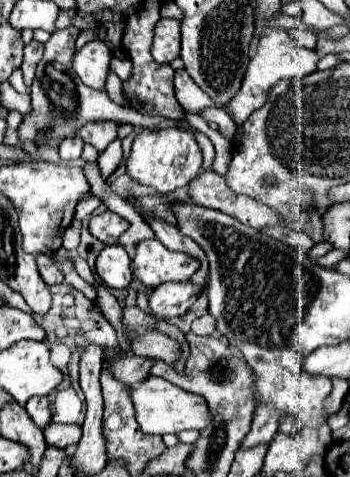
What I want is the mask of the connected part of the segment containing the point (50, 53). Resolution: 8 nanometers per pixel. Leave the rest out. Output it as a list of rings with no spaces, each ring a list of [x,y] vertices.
[[[75,26],[55,30],[51,38],[45,44],[45,54],[41,62],[37,64],[35,80],[31,86],[31,112],[23,116],[23,122],[17,128],[19,142],[31,140],[35,146],[45,146],[55,140],[55,146],[59,146],[65,138],[75,136],[75,130],[83,126],[83,122],[101,122],[101,120],[115,120],[115,122],[129,122],[133,126],[159,126],[159,128],[191,128],[187,122],[181,120],[167,120],[167,118],[153,118],[153,116],[143,116],[133,108],[123,108],[117,106],[115,102],[109,100],[109,96],[103,90],[93,90],[79,82],[79,76],[71,68],[73,54],[75,54],[75,40],[79,36],[79,30]]]

